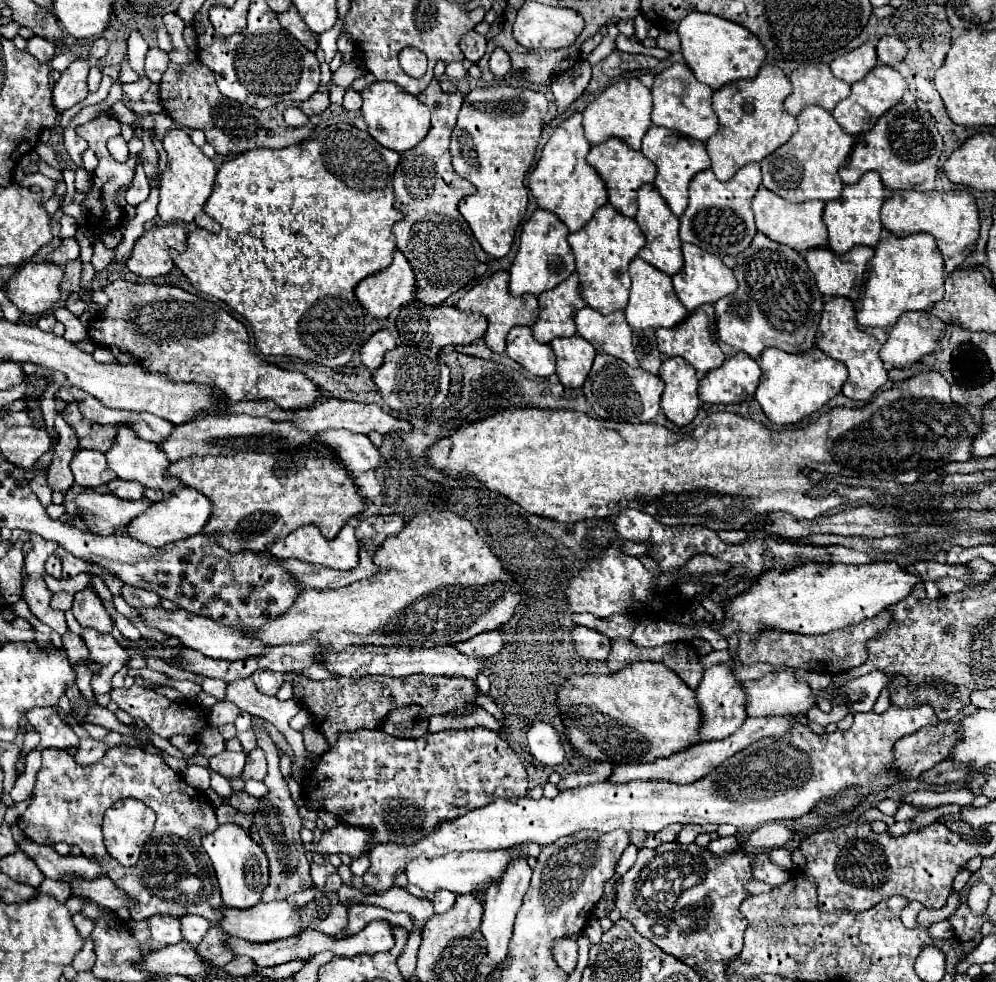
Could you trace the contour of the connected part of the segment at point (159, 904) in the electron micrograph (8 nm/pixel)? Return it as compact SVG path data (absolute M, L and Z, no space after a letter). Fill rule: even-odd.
M114 746L100 762L88 766L78 764L76 756L66 750L44 748L32 802L18 818L18 826L26 838L46 846L66 842L68 846L76 846L84 856L100 860L108 878L136 900L136 908L130 908L134 920L154 914L180 918L188 912L204 916L210 922L222 920L220 910L224 908L224 902L218 880L208 854L200 844L200 836L212 832L216 824L216 812L204 792L188 786L178 772L168 768L162 756L144 752L136 746ZM120 798L140 798L156 810L158 816L154 844L150 844L152 848L146 850L132 868L118 864L102 842L102 816L106 808Z

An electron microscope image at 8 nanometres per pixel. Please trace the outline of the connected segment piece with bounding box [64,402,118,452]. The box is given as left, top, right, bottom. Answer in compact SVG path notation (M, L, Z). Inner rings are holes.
M78 402L68 404L68 414L64 414L64 418L68 420L68 424L72 424L72 428L76 428L80 448L106 452L112 446L114 436L118 432L118 424L116 426L104 426L104 424L96 424L92 420L84 418Z

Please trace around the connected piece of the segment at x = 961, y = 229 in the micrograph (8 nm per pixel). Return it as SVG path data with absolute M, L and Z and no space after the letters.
M896 190L884 204L882 204L882 224L894 234L914 234L914 232L928 232L936 238L938 248L944 258L946 272L956 270L964 258L974 250L978 240L978 208L976 200L966 190L950 190L950 192L918 192L918 190Z

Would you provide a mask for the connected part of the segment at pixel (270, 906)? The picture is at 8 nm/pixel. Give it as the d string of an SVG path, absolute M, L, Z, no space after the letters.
M316 898L306 904L306 906L292 906L286 900L280 902L268 902L268 904L256 904L254 908L248 910L236 910L236 908L224 908L224 920L220 922L224 932L230 936L238 936L250 942L270 942L270 940L280 940L280 938L290 938L296 934L306 932L312 928L312 924L320 918L320 908L316 904Z

